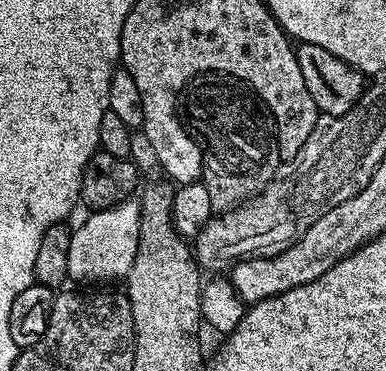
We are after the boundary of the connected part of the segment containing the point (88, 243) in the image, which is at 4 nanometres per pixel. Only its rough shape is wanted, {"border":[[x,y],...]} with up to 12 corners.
{"border":[[140,206],[93,211],[70,242],[78,284],[125,279],[140,235]]}

